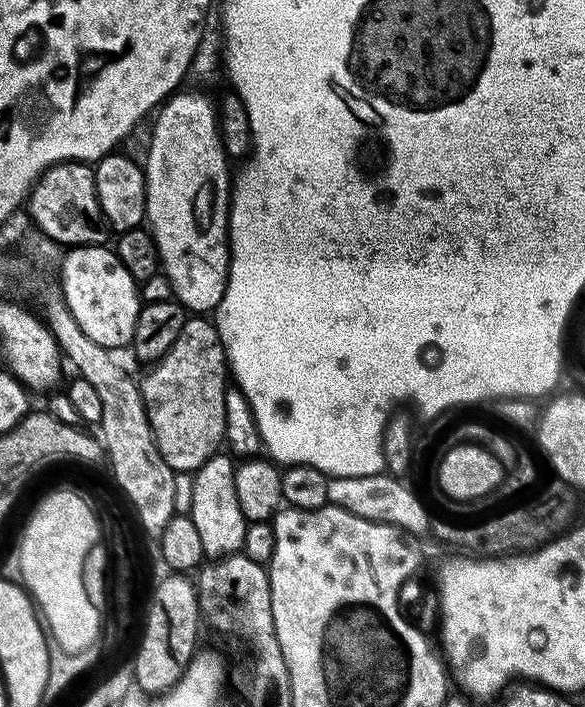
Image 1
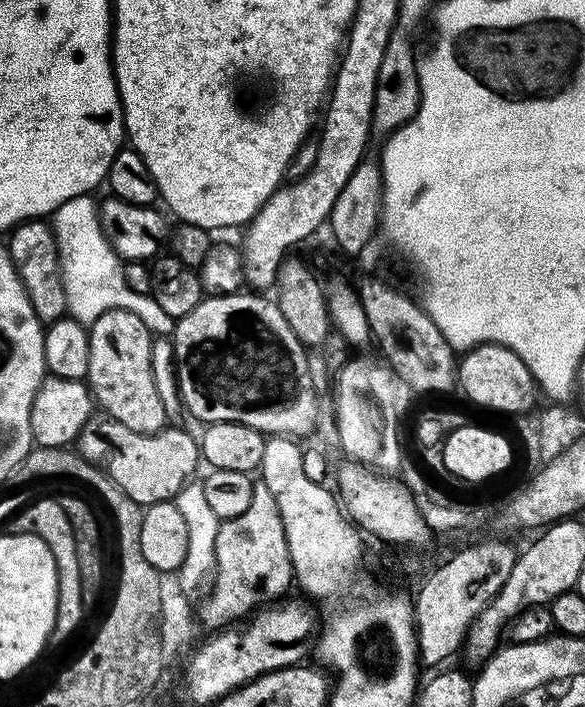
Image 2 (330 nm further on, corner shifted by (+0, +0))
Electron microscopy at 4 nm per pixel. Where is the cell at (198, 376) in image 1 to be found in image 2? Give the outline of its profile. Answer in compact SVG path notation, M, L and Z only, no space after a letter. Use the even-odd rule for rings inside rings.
M121 308L110 309L88 328L90 366L86 383L92 389L95 403L99 407L101 404L108 411L105 413L122 422L122 426L130 426L130 430L147 436L161 431L166 424L162 398L158 398L150 366L153 339L153 333L148 331L138 314Z

